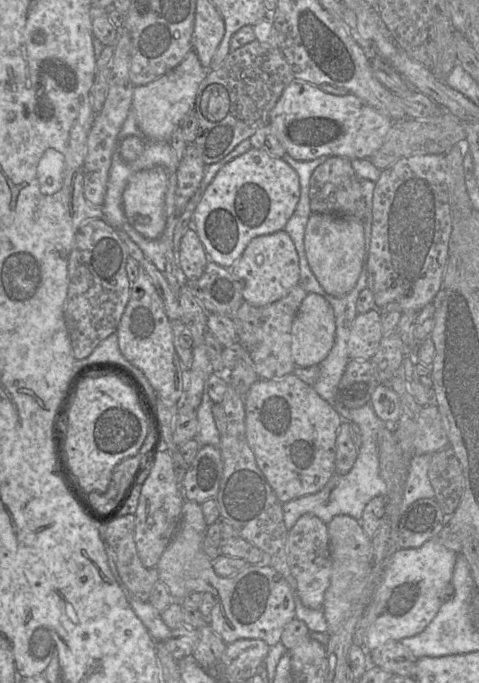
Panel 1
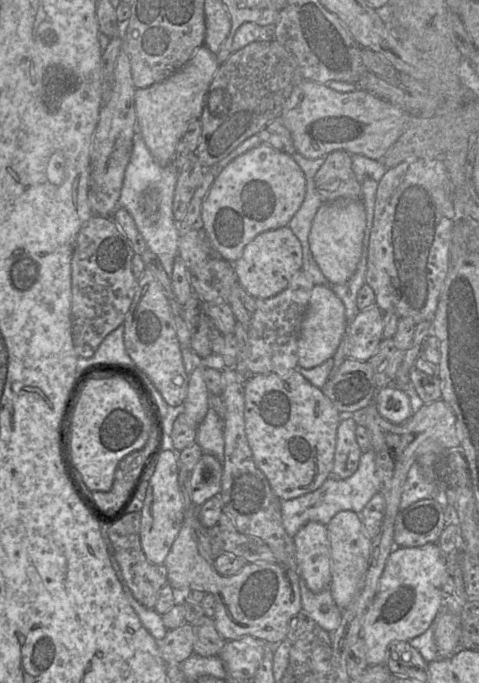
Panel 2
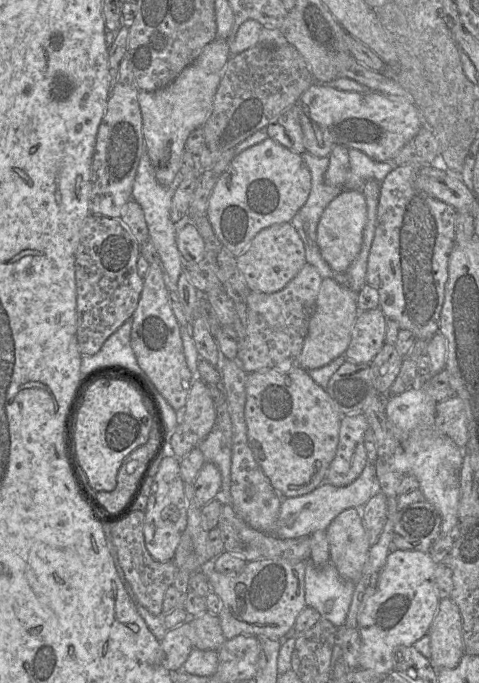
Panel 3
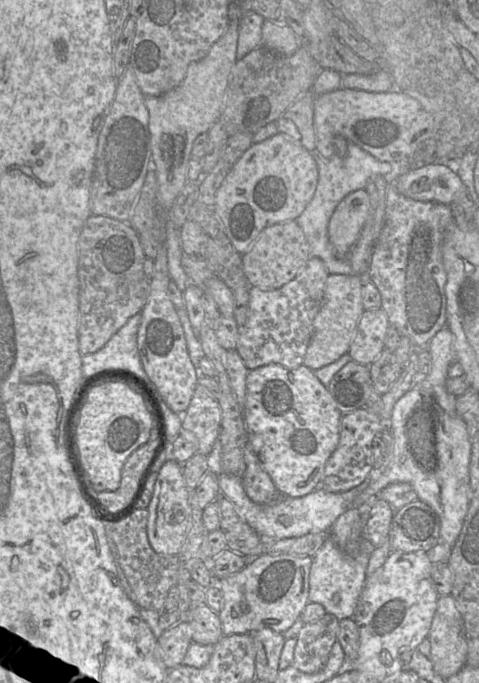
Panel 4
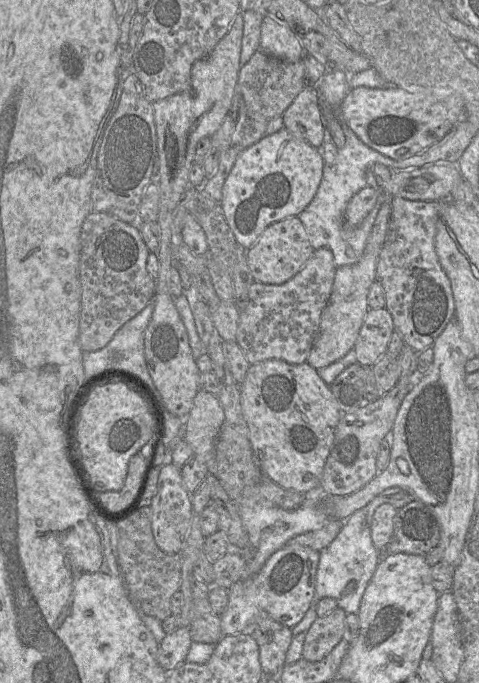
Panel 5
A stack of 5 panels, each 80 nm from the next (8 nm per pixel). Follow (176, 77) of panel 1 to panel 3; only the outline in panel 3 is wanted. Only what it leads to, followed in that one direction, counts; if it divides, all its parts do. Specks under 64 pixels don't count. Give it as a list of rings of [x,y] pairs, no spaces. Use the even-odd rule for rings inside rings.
[[[215,39],[170,84],[153,92],[140,90],[138,102],[146,153],[161,185],[168,186],[178,181],[186,140],[194,129],[203,126],[211,114],[213,100],[229,59],[230,45],[227,40]]]

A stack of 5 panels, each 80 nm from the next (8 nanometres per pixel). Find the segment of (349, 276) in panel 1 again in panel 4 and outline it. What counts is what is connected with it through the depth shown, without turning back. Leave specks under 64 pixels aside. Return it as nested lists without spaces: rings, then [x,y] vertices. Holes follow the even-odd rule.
[[[365,189],[351,192],[337,205],[328,224],[328,237],[336,258],[345,258],[354,246],[369,210],[370,198]]]

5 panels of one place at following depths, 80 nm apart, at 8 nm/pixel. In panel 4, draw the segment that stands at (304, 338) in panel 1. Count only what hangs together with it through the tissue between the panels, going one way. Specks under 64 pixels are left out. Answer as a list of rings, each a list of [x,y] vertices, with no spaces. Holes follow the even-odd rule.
[[[330,274],[327,278],[323,304],[313,321],[313,333],[303,365],[317,370],[338,360],[348,353],[358,322],[365,311],[362,304],[362,288],[366,276]]]

